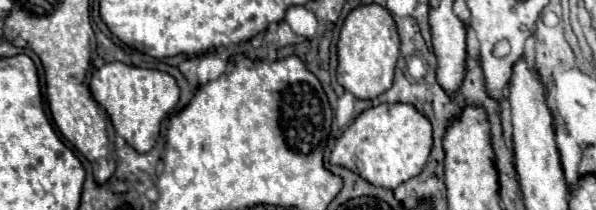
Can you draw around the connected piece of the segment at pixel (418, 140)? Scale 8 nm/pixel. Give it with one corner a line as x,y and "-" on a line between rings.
380,104
362,112
338,138
330,164
342,166
380,188
398,188
402,182
418,176
430,156
432,126
428,118
410,104

